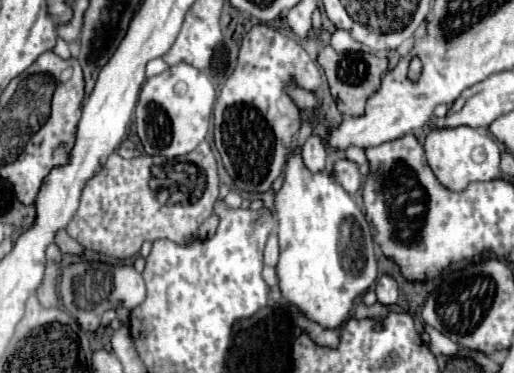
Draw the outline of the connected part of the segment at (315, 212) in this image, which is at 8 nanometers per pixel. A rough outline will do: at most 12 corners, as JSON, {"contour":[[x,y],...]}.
{"contour":[[296,149],[276,193],[282,295],[342,327],[378,277],[372,233]]}

